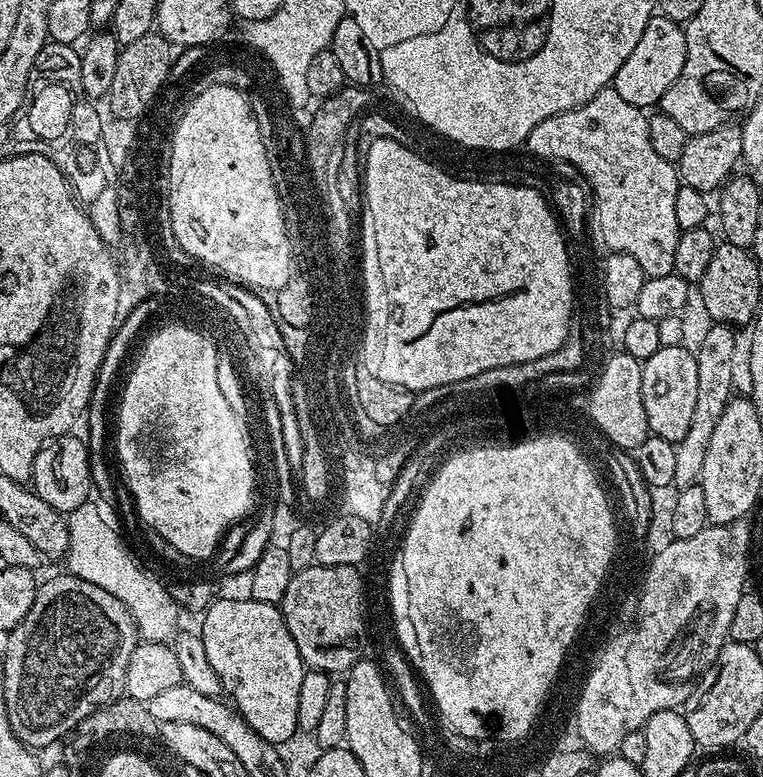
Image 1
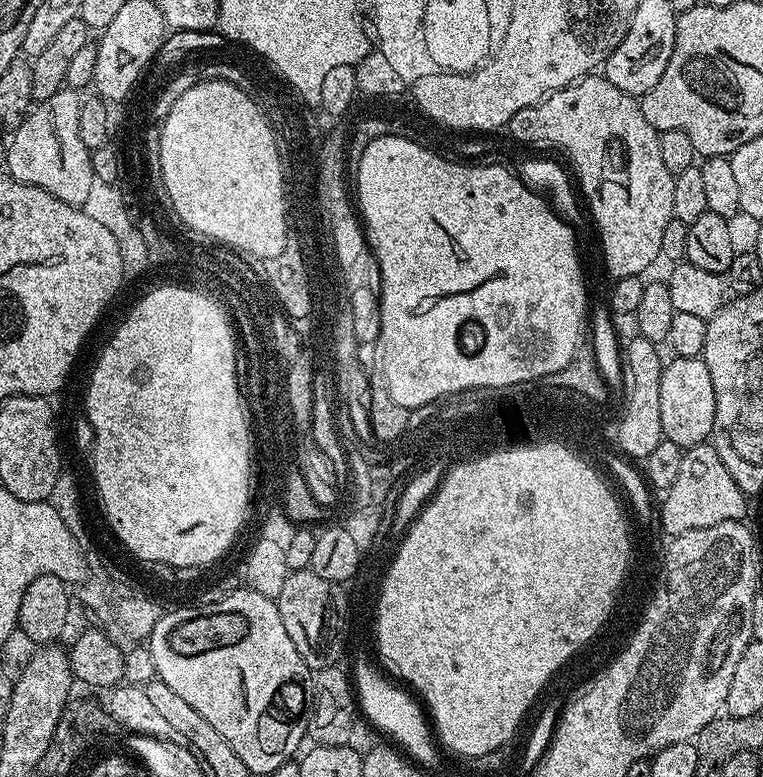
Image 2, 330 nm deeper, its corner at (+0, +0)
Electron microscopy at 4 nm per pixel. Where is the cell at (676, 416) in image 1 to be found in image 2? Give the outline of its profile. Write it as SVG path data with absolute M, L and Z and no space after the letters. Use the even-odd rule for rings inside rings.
M672 358L664 364L662 386L660 387L660 405L662 413L662 430L664 439L674 442L685 450L705 443L713 435L712 427L716 421L716 399L714 382L710 382L710 370L700 358Z

